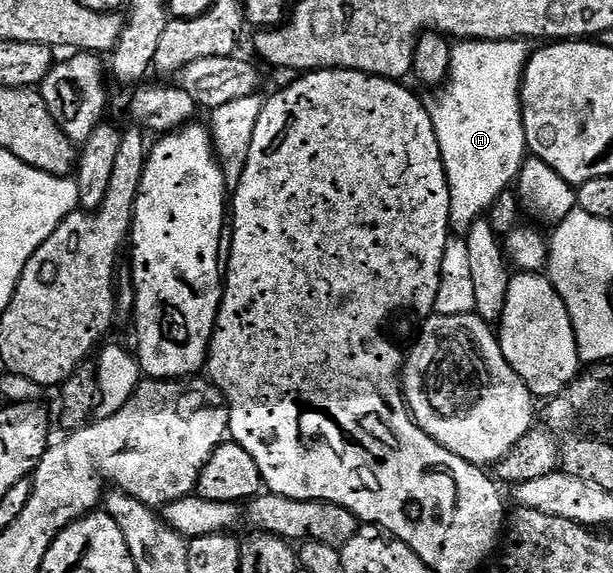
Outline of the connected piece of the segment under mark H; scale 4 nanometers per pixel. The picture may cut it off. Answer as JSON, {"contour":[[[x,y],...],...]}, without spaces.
{"contour":[[[467,39],[458,42],[451,53],[449,77],[436,92],[437,100],[428,104],[449,182],[449,230],[454,235],[444,250],[439,293],[436,294],[434,307],[436,314],[467,315],[474,312],[475,288],[467,243],[463,237],[468,235],[471,225],[475,225],[475,221],[488,212],[495,197],[510,190],[527,158],[525,126],[521,116],[521,78],[525,75],[530,54],[530,44],[524,39]]]}

